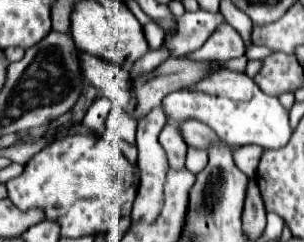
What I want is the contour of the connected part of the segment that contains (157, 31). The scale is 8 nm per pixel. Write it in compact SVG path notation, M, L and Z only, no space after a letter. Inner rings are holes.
M149 23L149 25L143 27L143 31L145 31L145 39L149 43L149 49L159 49L163 39L165 39L163 27L159 27L157 23Z

